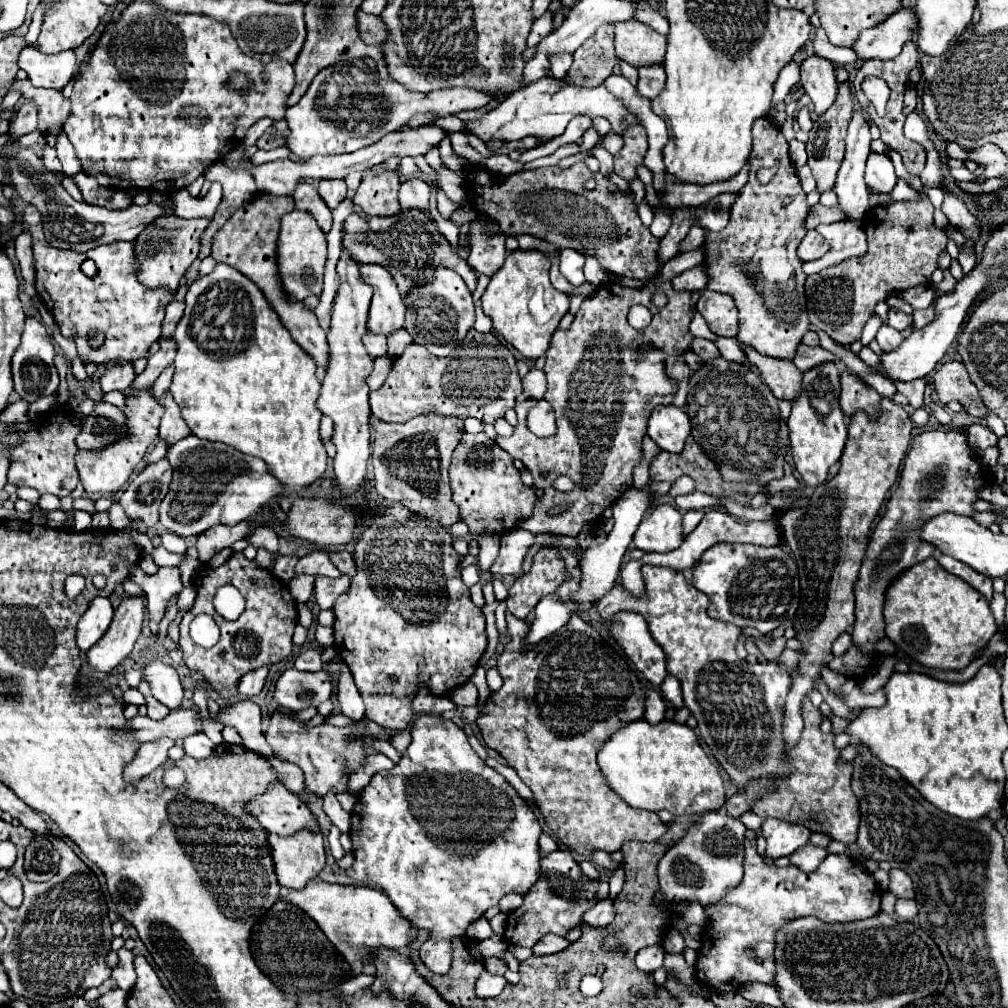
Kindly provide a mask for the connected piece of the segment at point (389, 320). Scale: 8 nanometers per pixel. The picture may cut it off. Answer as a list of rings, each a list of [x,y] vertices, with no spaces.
[[[363,264],[361,278],[373,286],[373,298],[369,306],[369,330],[377,334],[391,334],[403,328],[405,306],[393,276],[379,264]]]

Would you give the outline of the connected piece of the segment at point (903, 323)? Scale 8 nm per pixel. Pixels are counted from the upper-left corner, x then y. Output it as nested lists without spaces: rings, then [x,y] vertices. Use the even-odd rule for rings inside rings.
[[[891,308],[889,310],[889,316],[887,316],[887,324],[891,326],[891,328],[895,328],[895,330],[907,330],[913,322],[911,322],[911,316],[909,314],[905,314],[905,312],[901,312],[901,310],[895,310],[895,308]]]

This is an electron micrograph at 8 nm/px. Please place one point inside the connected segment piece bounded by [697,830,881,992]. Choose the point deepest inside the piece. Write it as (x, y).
(737, 946)

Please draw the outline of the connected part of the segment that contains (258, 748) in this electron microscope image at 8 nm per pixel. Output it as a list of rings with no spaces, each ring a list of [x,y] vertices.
[[[243,700],[235,706],[219,710],[211,718],[225,726],[237,728],[243,738],[243,746],[247,750],[253,750],[255,754],[261,754],[261,756],[269,756],[271,750],[269,750],[269,744],[265,742],[265,736],[261,732],[261,710],[255,702]]]

